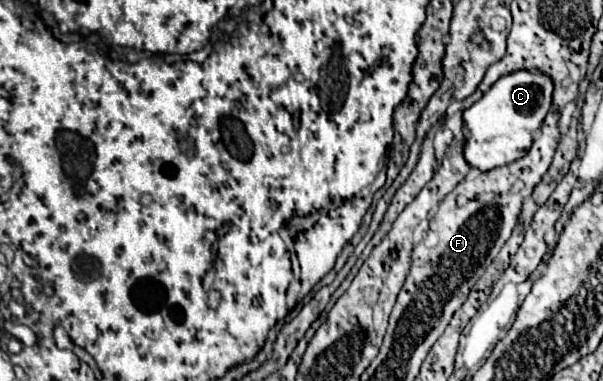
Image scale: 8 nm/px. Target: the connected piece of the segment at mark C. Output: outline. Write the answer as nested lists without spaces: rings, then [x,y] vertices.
[[[521,69],[499,77],[477,103],[463,111],[465,127],[469,129],[465,145],[465,159],[469,165],[481,171],[491,171],[525,157],[533,145],[533,131],[541,129],[551,103],[553,79],[549,79],[549,75]]]

